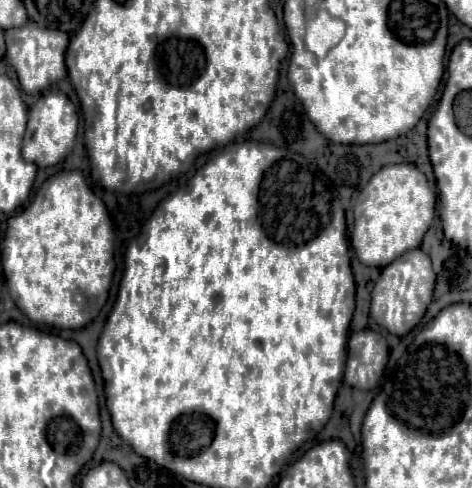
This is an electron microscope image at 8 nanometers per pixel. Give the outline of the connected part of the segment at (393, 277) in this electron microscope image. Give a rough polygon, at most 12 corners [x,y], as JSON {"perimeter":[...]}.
{"perimeter":[[409,250],[383,268],[371,318],[405,336],[435,288],[431,258]]}

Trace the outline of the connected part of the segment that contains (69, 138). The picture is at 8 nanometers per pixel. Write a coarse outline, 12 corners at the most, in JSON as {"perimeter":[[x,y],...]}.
{"perimeter":[[67,94],[29,110],[23,158],[59,164],[73,148],[77,112]]}

